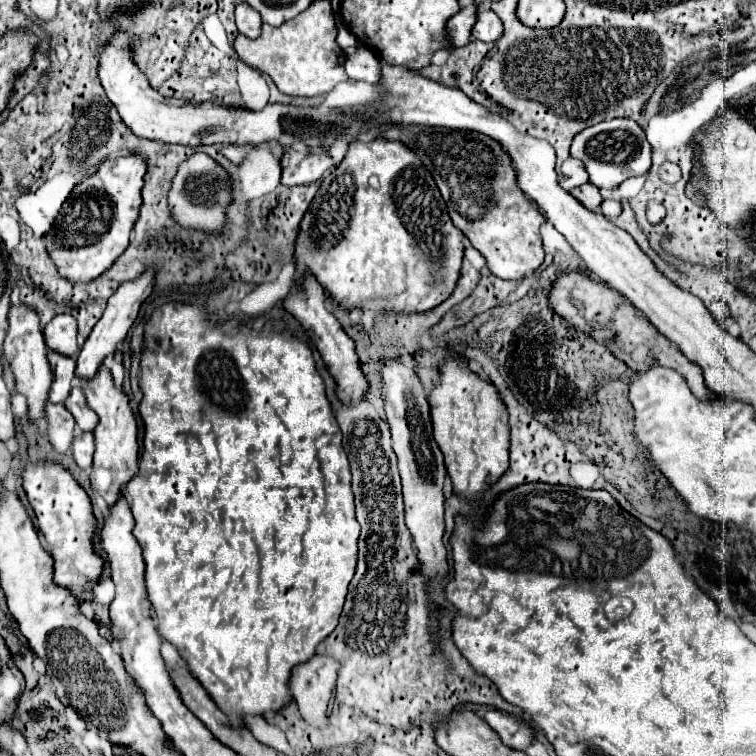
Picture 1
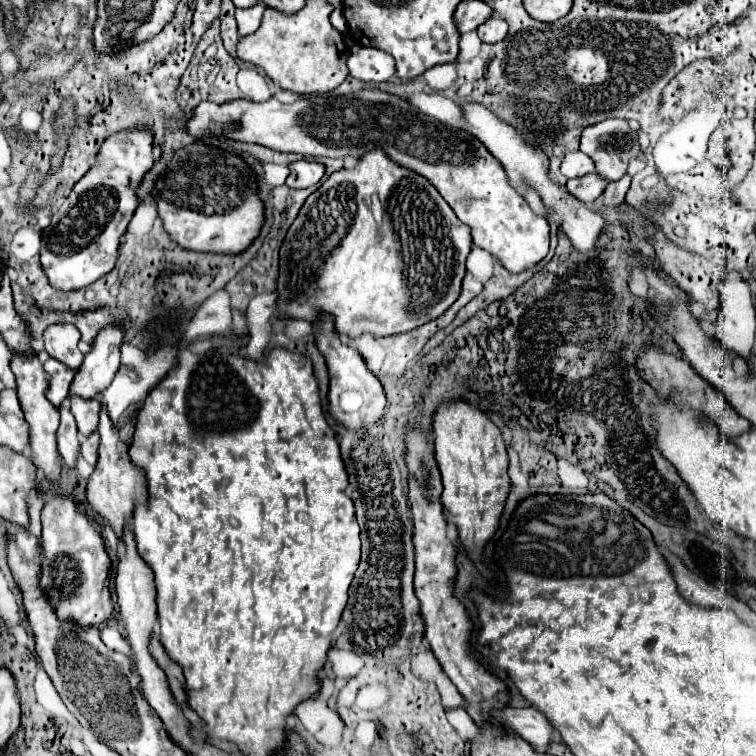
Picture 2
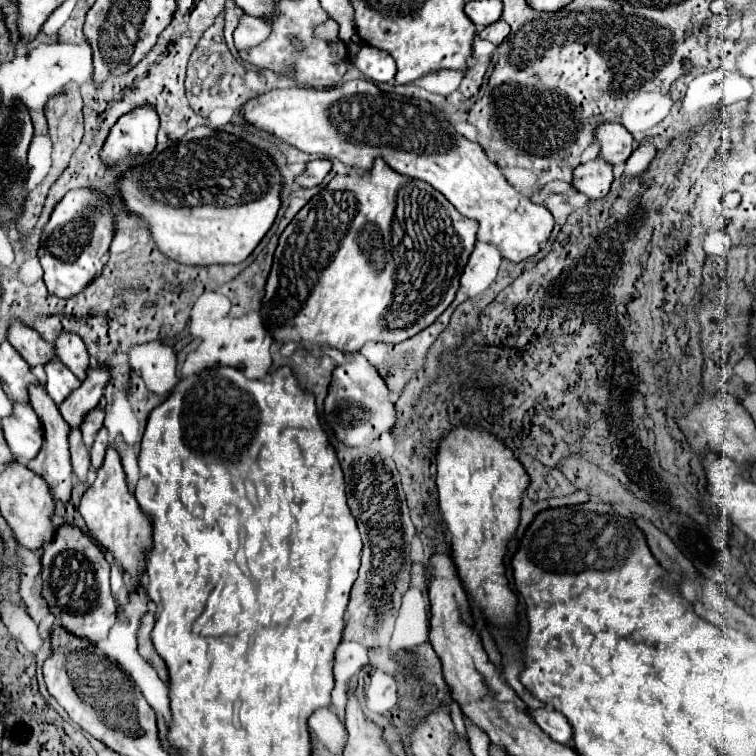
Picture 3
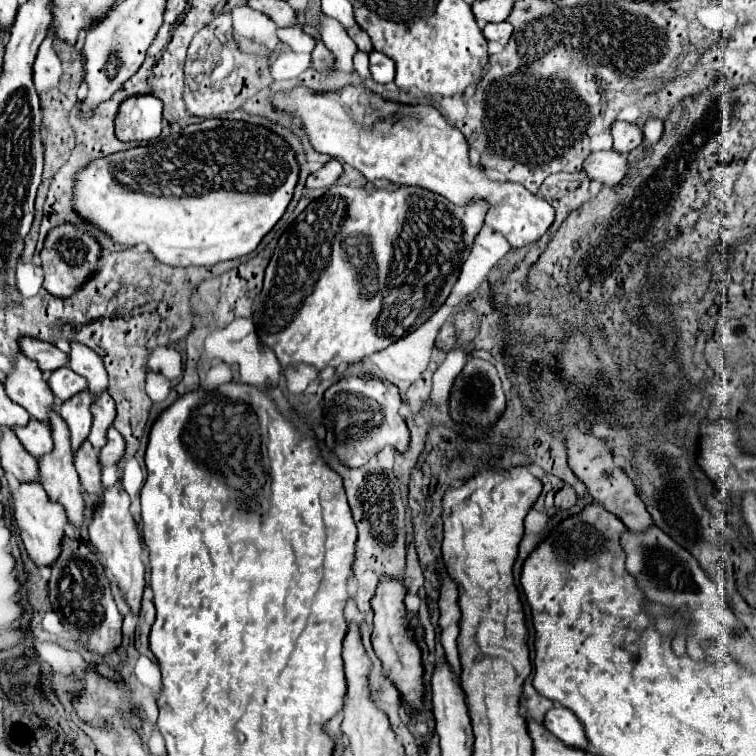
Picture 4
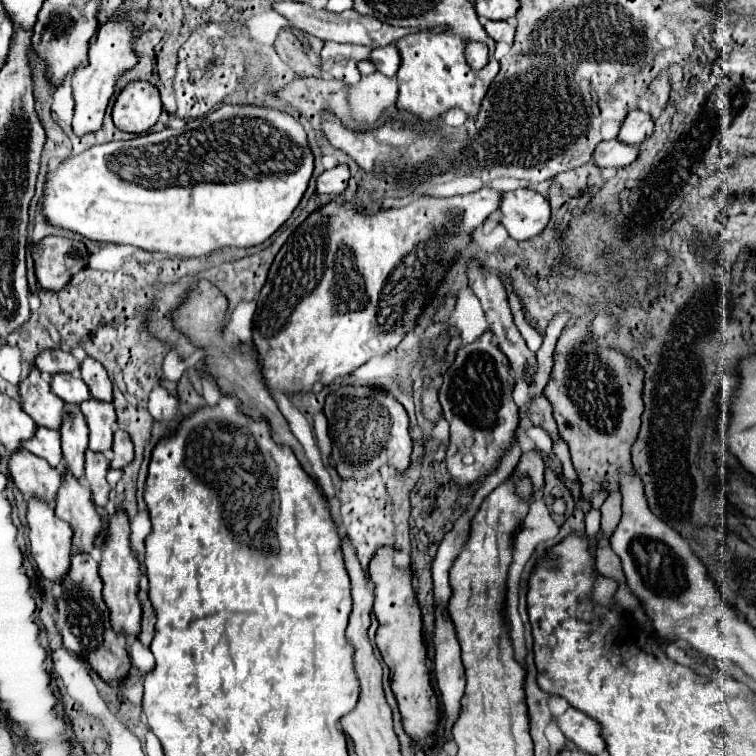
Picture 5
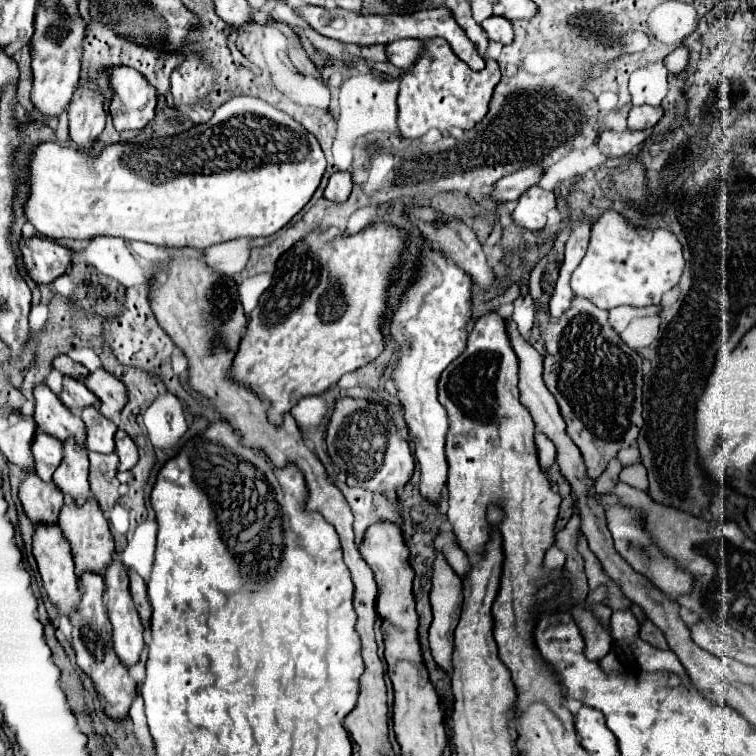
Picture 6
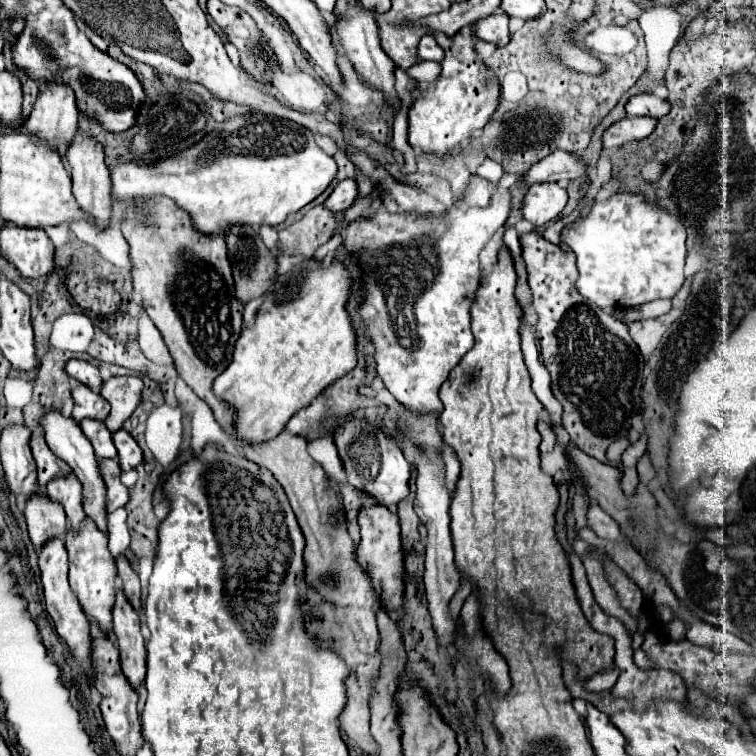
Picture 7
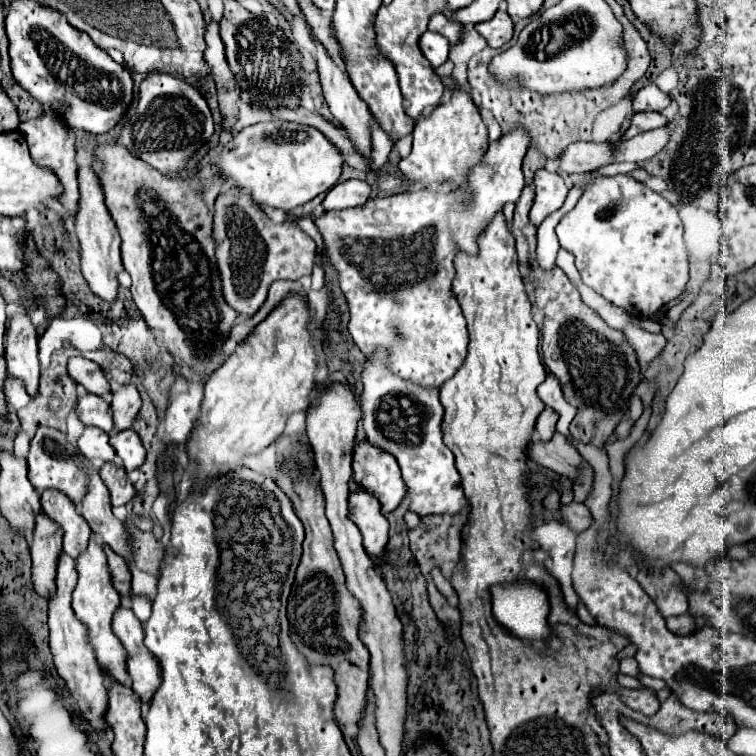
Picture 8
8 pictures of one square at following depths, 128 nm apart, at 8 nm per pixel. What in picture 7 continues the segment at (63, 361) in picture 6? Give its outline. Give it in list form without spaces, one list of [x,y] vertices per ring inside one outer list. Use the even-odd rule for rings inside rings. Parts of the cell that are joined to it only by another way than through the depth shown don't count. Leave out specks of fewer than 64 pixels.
[[[68,360],[66,362],[66,372],[68,372],[70,378],[86,384],[92,390],[100,390],[102,388],[100,370],[94,364],[86,362],[86,360]]]

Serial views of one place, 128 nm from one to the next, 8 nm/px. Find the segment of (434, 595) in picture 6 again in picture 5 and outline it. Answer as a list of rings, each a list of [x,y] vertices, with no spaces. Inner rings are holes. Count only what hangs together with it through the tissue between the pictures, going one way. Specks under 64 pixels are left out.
[[[436,604],[436,624],[434,624],[434,668],[436,680],[442,694],[446,720],[446,736],[450,738],[450,728],[454,726],[454,718],[458,716],[460,698],[464,696],[464,666],[460,662],[460,644],[454,632],[454,624],[448,614],[448,606]]]

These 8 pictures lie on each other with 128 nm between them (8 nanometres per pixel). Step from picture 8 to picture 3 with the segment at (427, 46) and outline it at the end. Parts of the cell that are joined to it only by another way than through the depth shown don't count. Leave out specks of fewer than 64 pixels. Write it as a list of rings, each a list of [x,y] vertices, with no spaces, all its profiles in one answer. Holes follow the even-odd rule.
[[[362,44],[362,50],[358,52],[354,66],[364,72],[366,78],[372,82],[392,82],[396,74],[396,62],[390,58],[388,52],[374,48],[368,44]]]

